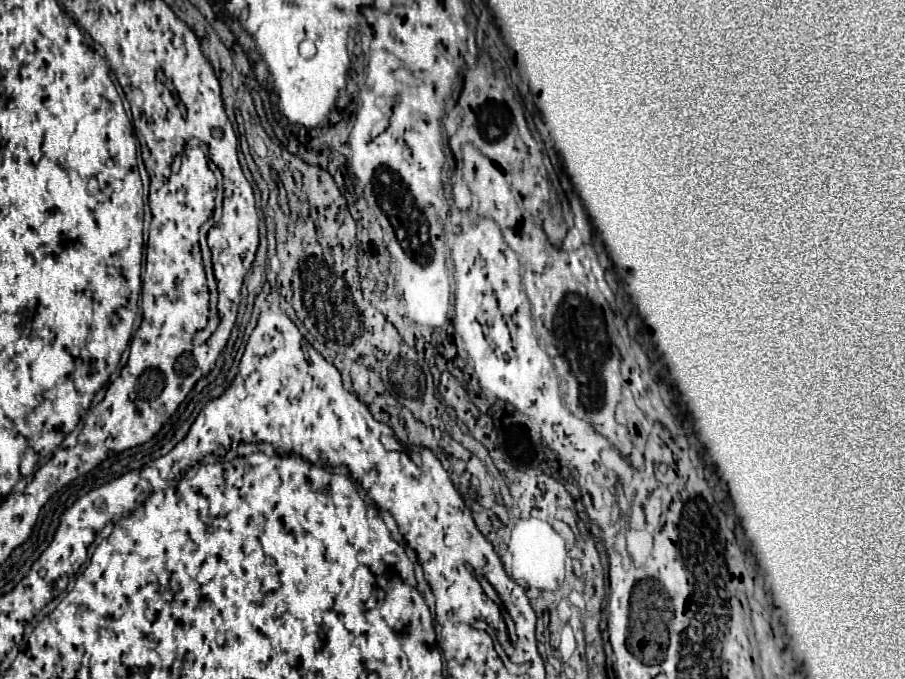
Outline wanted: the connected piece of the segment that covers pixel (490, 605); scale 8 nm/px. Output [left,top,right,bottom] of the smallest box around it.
[480,598,512,642]

